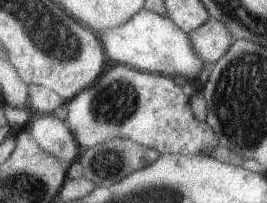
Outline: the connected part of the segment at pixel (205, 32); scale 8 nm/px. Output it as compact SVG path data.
M211 17L200 29L191 33L194 49L207 63L215 65L232 51L236 40L227 23Z

